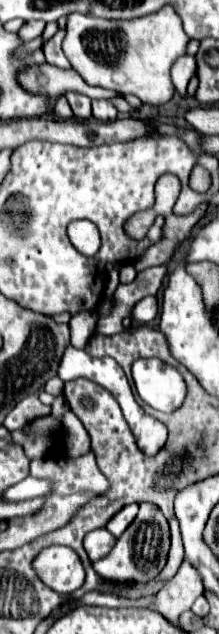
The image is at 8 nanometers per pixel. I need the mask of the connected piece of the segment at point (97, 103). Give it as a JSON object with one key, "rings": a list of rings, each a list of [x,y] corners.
{"rings":[[[92,100],[92,116],[100,122],[112,122],[118,118],[118,110],[108,100]]]}

